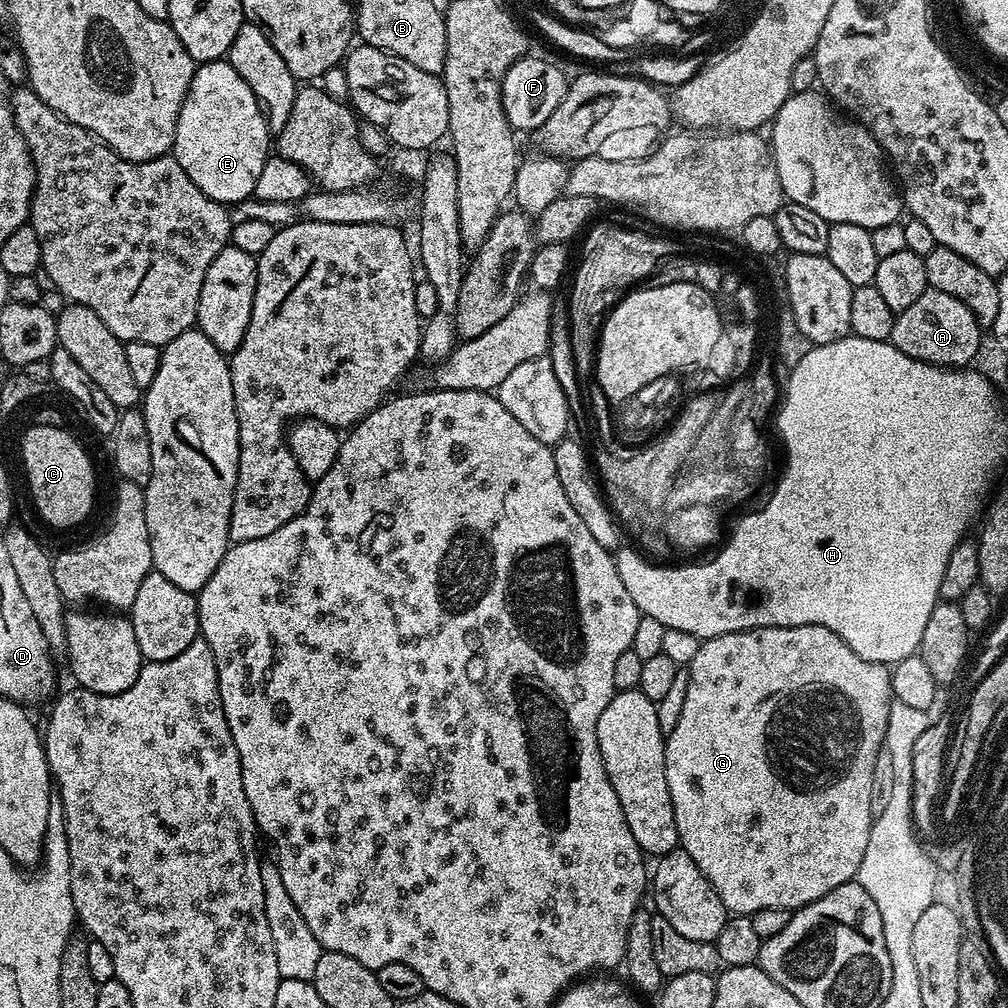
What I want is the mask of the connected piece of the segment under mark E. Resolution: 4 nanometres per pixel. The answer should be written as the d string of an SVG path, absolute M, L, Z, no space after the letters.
M227 59L209 60L197 67L182 110L178 114L174 155L182 170L190 174L194 186L198 186L202 194L219 204L231 206L255 193L258 174L262 174L262 166L270 155L270 129L250 86L242 82L242 74L238 74L238 70L234 70Z

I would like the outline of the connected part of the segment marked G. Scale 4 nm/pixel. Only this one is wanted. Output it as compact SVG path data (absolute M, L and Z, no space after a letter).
M799 624L746 628L742 632L724 632L721 636L707 637L686 671L688 685L682 715L678 717L678 726L674 726L664 742L666 786L670 786L674 822L680 835L679 847L694 858L698 870L702 870L710 886L714 886L722 898L724 907L732 914L751 914L767 908L795 910L849 883L859 873L862 854L866 854L866 842L870 842L874 819L870 810L870 782L874 778L875 760L886 744L888 715L894 703L889 669L858 658L848 643L826 626Z

